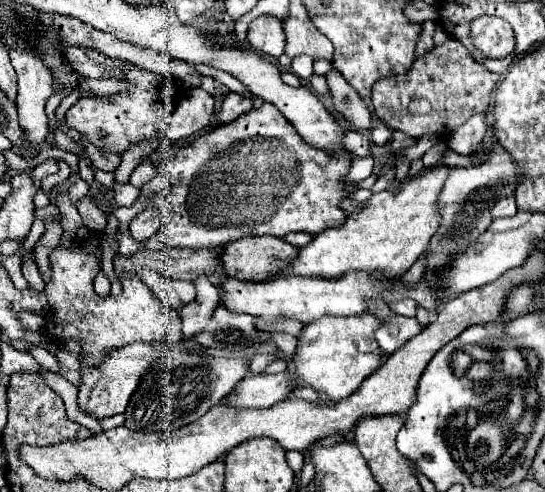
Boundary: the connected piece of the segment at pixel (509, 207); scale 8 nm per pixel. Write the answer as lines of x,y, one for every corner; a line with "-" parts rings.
511,194
511,198
499,198
499,202
495,202
495,206
493,206
491,214
493,214
493,218
501,218
501,216
515,216
515,214
517,214
515,194

